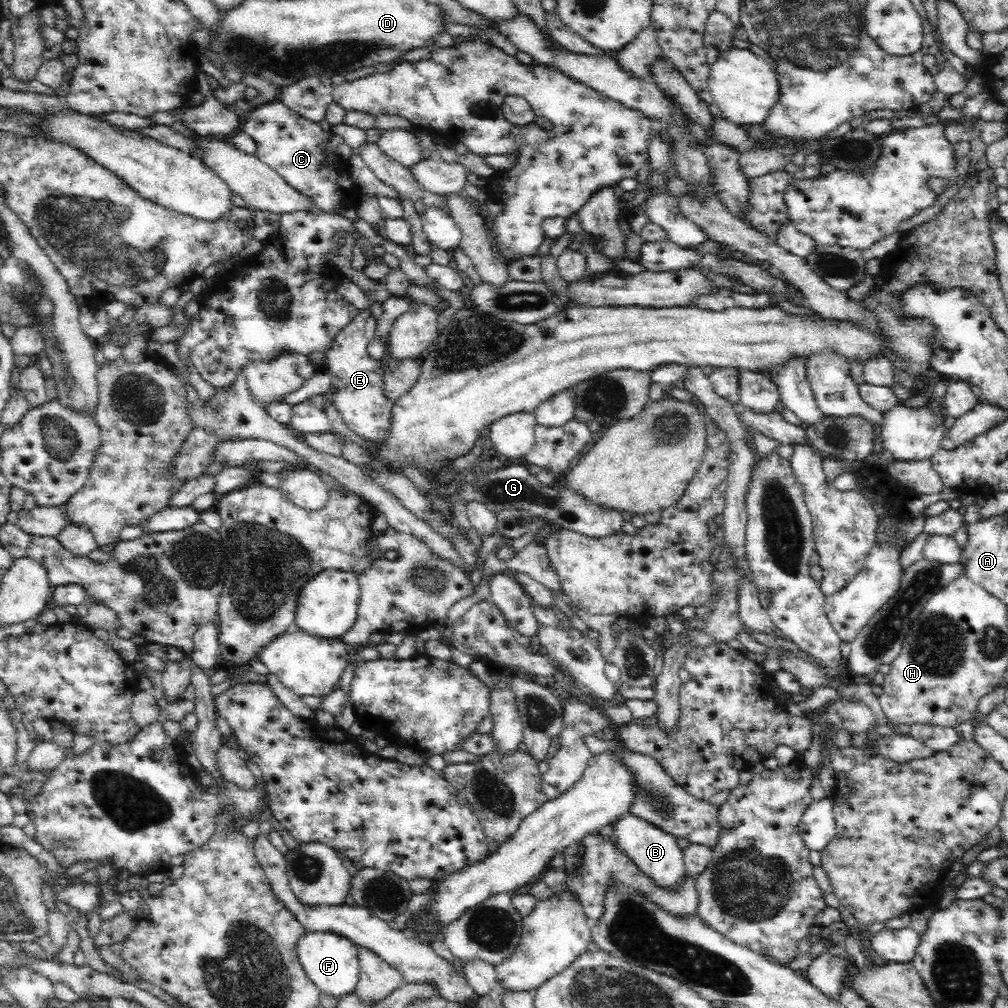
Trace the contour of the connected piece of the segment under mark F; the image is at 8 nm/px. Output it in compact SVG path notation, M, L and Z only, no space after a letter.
M308 932L298 941L297 953L306 976L322 994L339 999L354 992L360 978L360 957L358 947L349 938L333 932Z

